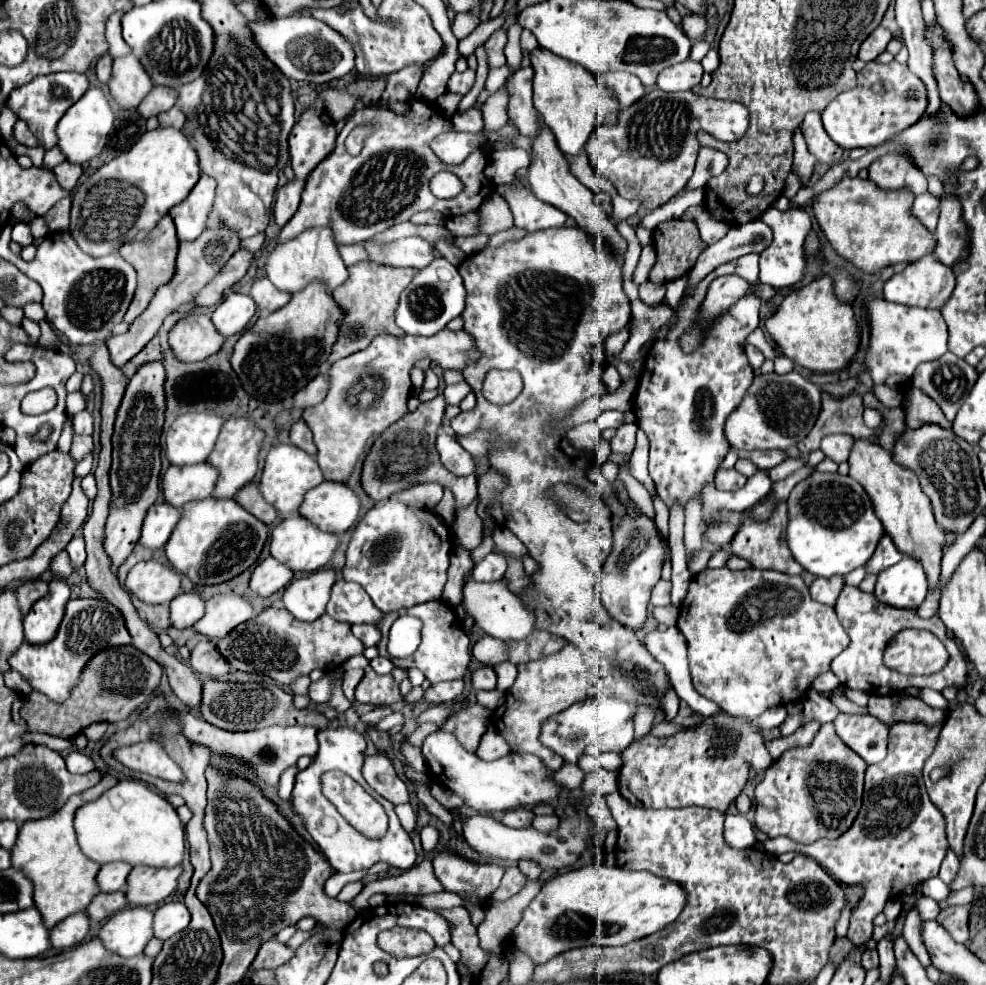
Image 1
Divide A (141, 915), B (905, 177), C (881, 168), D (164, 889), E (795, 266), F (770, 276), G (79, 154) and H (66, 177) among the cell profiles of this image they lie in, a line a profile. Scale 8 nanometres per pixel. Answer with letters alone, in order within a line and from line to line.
A
B C
D
E F
G
H

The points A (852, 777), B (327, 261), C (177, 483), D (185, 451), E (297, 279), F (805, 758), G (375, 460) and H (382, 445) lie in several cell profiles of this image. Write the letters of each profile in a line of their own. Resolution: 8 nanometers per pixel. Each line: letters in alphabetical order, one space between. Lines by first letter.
A F
B E
C
D
G H

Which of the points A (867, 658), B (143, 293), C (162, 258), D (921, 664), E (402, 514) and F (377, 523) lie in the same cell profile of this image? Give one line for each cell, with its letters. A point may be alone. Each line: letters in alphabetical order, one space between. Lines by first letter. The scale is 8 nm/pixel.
A
B C
D
E F

